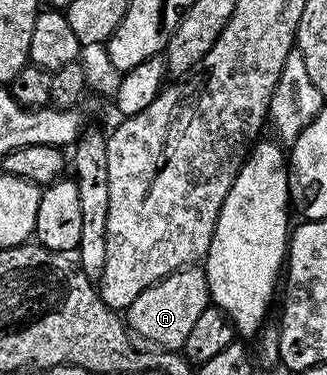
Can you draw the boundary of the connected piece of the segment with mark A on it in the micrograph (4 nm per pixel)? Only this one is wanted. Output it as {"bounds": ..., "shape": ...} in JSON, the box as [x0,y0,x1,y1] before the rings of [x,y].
{"bounds":[127,264,210,351],"shape":[[[196,264],[186,265],[184,269],[176,269],[162,281],[156,281],[142,291],[135,303],[129,305],[127,324],[133,332],[143,335],[143,339],[155,343],[158,349],[181,351],[184,350],[187,335],[191,335],[199,315],[203,315],[203,311],[210,308],[210,305],[209,284],[204,268]]]}

